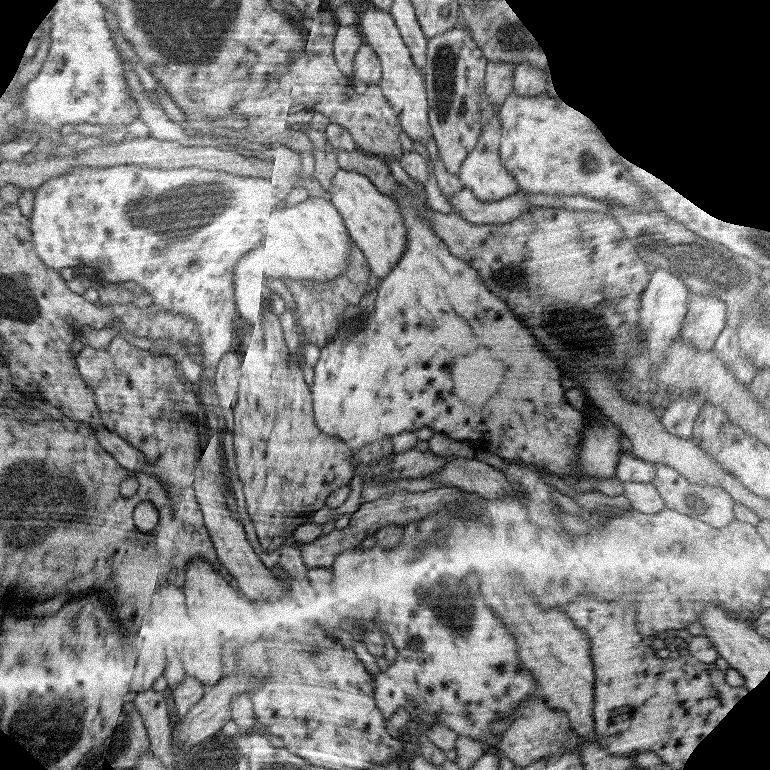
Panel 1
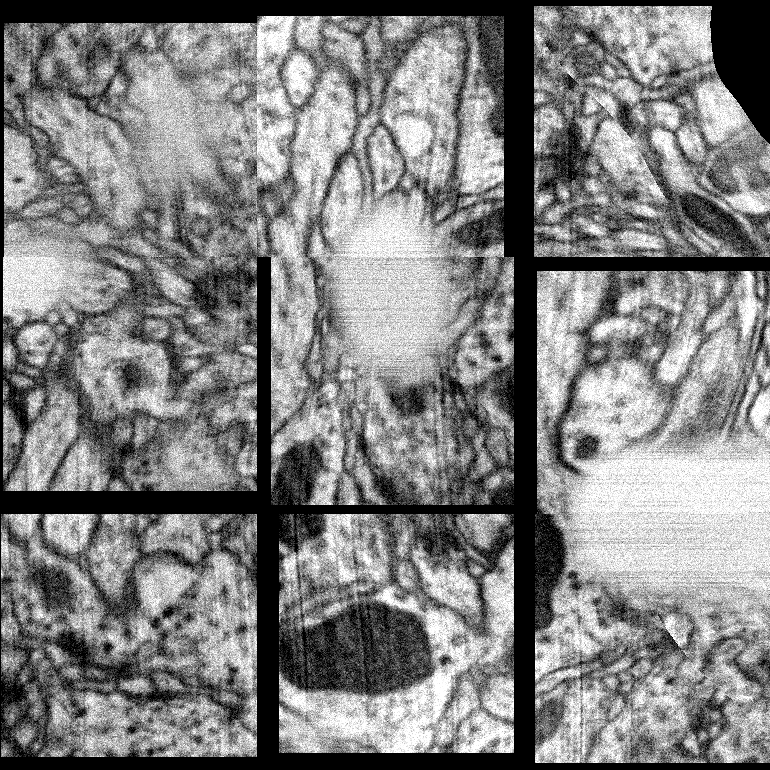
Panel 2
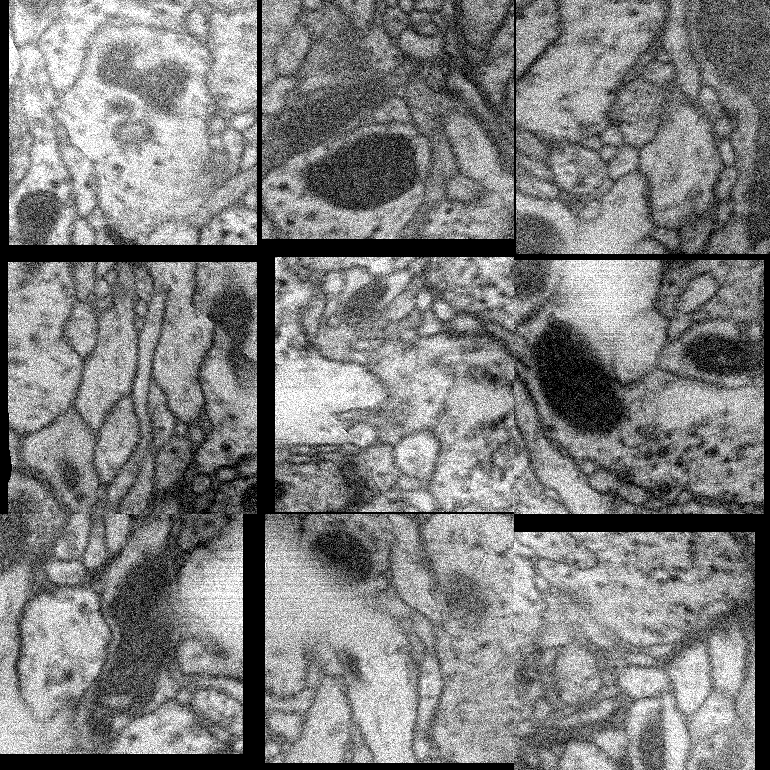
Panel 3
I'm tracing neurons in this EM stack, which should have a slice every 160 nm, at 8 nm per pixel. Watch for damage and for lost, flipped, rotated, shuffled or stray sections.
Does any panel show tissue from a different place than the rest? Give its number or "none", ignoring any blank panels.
none

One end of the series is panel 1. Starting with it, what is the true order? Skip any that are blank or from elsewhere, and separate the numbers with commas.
1, 2, 3

